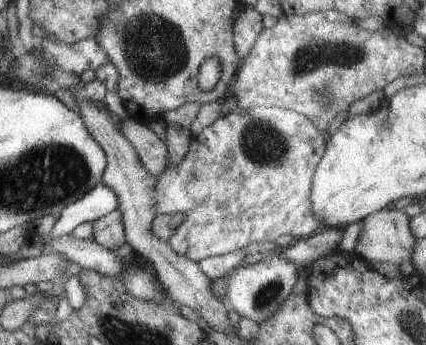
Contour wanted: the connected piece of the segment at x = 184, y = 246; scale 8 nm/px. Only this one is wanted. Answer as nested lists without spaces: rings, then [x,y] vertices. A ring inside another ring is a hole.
[[[254,106],[220,114],[210,125],[193,134],[188,151],[178,165],[164,169],[156,177],[152,209],[156,216],[167,214],[171,219],[172,232],[167,244],[179,256],[198,263],[208,256],[239,251],[252,241],[274,242],[280,235],[292,235],[297,240],[314,233],[320,221],[310,209],[311,181],[326,138],[306,117],[276,106]],[[176,215],[182,215],[180,225],[173,222]]]

